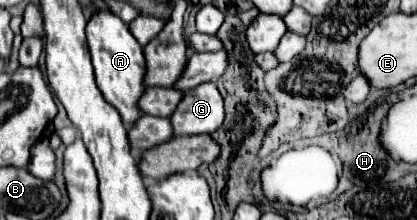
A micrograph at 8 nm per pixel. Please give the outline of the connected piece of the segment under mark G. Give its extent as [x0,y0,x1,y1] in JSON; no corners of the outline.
[169,82,223,136]

